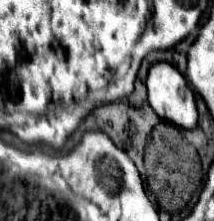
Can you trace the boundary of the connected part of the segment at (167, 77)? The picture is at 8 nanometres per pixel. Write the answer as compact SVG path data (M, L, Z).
M157 62L149 68L149 76L147 76L147 96L149 96L149 104L151 108L165 120L185 128L185 130L193 130L197 126L197 106L195 106L195 96L193 90L187 86L185 76L169 62Z

